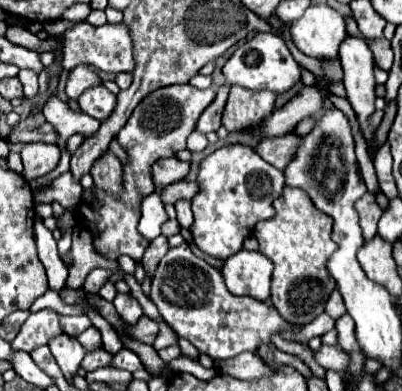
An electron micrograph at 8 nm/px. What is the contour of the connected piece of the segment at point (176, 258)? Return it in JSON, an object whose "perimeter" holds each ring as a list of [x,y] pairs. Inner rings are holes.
{"perimeter":[[[187,243],[169,249],[161,259],[149,297],[179,337],[187,339],[197,347],[199,353],[209,355],[215,361],[235,357],[243,351],[257,351],[263,343],[273,349],[273,335],[281,335],[289,329],[291,341],[295,341],[301,331],[301,325],[293,325],[283,319],[273,305],[267,305],[255,297],[231,295],[231,291],[225,287],[221,271],[209,265],[205,259],[193,255]]]}

